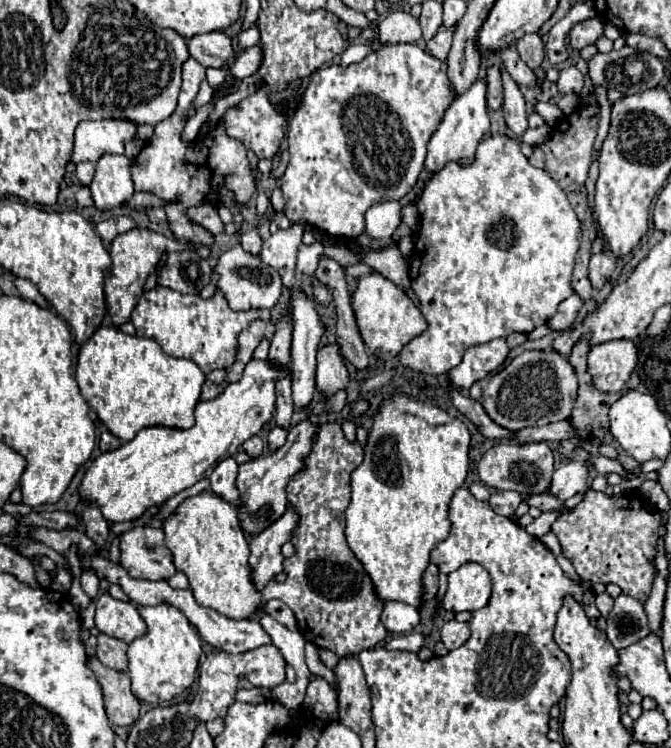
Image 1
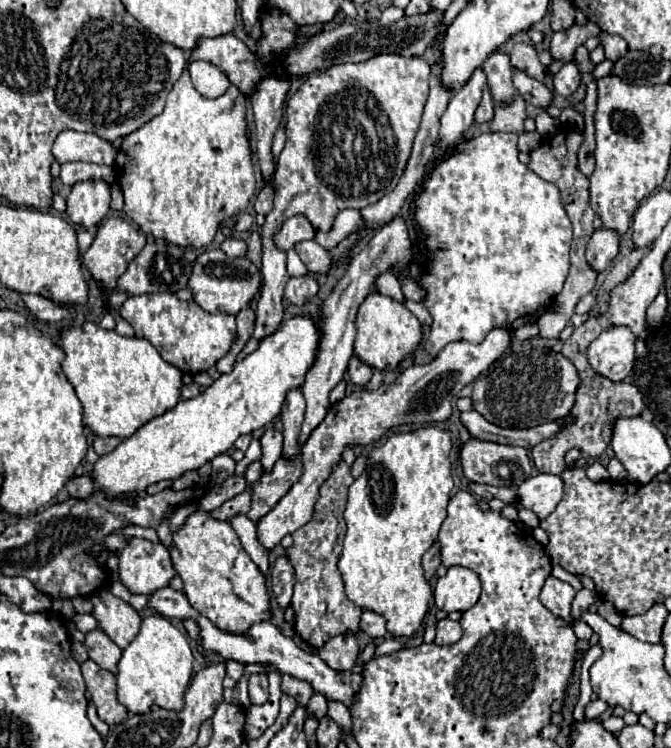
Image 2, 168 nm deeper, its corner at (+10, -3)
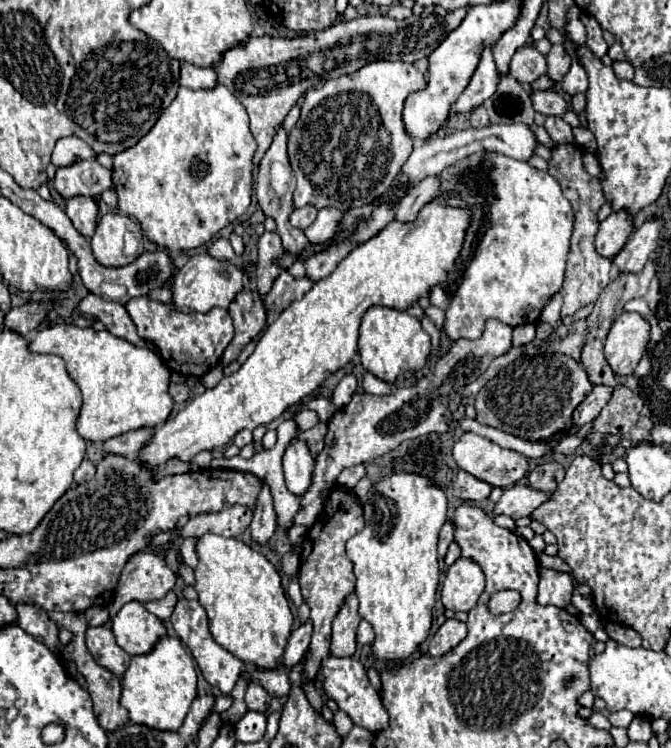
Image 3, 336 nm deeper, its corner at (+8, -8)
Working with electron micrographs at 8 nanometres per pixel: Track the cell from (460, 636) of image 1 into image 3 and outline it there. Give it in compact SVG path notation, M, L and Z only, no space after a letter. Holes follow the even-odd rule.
M446 619L446 623L432 637L428 655L440 657L440 655L448 653L452 647L456 647L464 637L466 637L466 623L462 623L458 619Z

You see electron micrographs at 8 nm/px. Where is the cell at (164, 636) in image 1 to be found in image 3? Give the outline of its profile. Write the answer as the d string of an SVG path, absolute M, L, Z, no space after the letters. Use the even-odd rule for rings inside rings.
M162 637L148 655L136 655L122 677L120 705L130 713L130 721L158 731L176 731L196 697L194 657L178 637Z

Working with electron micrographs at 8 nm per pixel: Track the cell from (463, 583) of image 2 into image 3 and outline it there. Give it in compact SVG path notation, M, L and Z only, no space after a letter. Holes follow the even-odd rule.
M460 557L446 571L446 577L440 589L440 599L446 609L470 611L478 603L478 597L482 595L484 585L486 585L486 579L484 579L482 567L474 563L474 559Z

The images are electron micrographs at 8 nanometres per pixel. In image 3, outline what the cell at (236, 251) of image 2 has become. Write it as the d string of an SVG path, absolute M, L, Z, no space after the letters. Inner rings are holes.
M220 237L220 239L216 239L210 247L208 247L208 253L214 257L214 259L220 259L220 261L226 261L226 259L234 259L234 249L232 249L232 245L230 245L230 241L228 239L224 239L224 237Z

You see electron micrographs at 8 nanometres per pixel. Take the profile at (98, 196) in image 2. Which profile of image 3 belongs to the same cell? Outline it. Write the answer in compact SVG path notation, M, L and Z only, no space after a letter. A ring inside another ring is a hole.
M72 197L66 203L66 215L70 217L70 221L74 223L74 227L84 235L84 237L92 237L96 223L98 223L98 203L92 197Z

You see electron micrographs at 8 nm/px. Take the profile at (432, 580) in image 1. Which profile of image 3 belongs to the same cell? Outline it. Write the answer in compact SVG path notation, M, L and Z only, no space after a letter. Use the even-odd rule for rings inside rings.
M446 521L444 527L442 527L442 531L440 531L440 541L438 541L438 553L440 553L440 557L446 555L446 549L452 543L452 539L454 539L454 525L450 521Z

